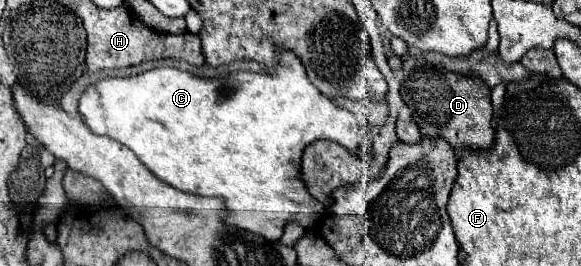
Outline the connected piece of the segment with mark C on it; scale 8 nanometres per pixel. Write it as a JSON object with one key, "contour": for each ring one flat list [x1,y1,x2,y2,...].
{"contour":[[283,47,277,49,277,65,261,73,237,71,229,77,205,79,175,67,159,67,135,77,107,77,83,93,79,111,93,133,107,135,127,145,161,181,187,193,223,197,229,209,227,223,259,233,267,237,267,241,281,239,289,221,309,229,325,217,327,207,309,195,301,179,301,155,309,143,329,139,343,143,365,161,371,159,371,147,363,141,361,121,351,111,337,107,327,95,319,93,309,81,301,59]]}

